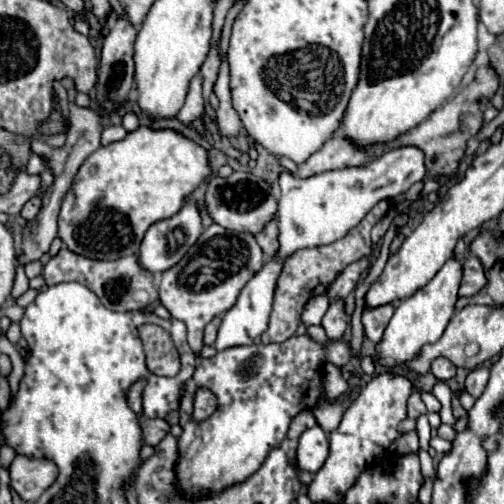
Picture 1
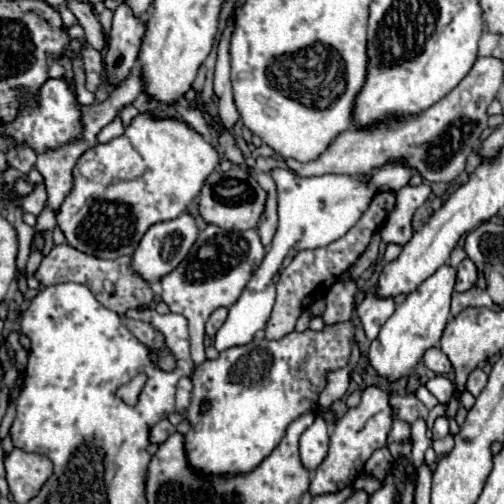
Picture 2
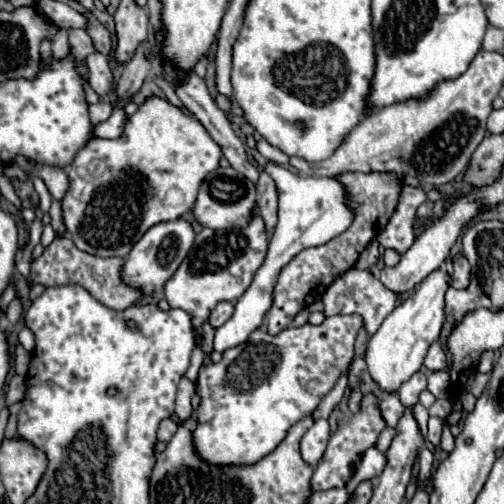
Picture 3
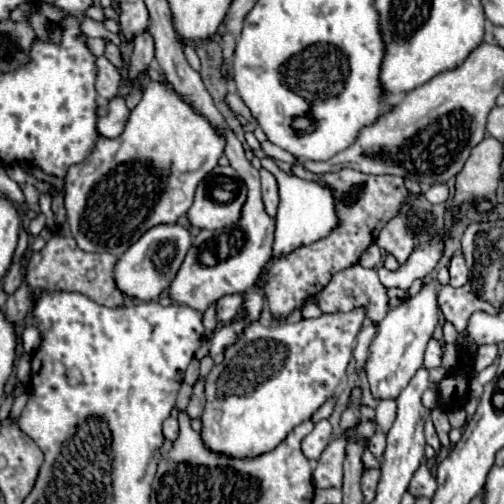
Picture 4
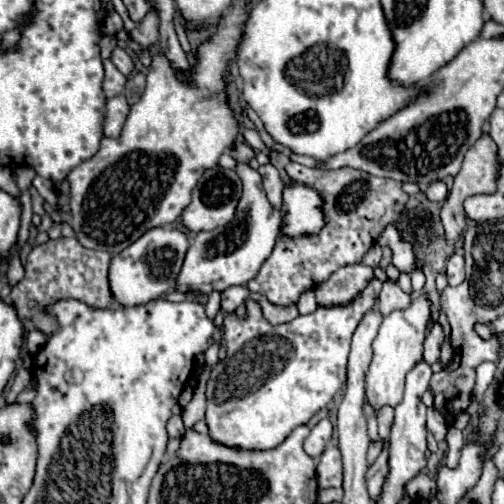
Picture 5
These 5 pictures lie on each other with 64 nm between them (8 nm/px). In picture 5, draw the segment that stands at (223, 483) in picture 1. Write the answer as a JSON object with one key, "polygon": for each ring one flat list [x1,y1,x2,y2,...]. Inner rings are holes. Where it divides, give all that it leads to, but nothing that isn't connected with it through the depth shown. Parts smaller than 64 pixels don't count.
{"polygon":[[372,280,372,288,368,288,368,292,364,292,364,296,360,296,360,300,356,300,356,304,350,304,348,308,320,308,314,312,314,314,306,314,306,316,298,316,296,320,288,322,288,324,280,324,280,326,272,326,264,320,262,312,260,312,260,306,258,302,254,300,248,300,246,302,246,308,248,308,248,318,246,320,238,320,234,314,228,314,224,316,224,338,226,338,226,358,220,360,212,372,210,372,210,378,208,378,208,388,206,388,206,398,208,398,208,404,206,404,206,424,208,424,208,434,210,438,216,442,216,444,222,444,222,446,228,446,228,448,244,448,244,450,270,450,270,448,276,448,278,444,282,444,286,440,286,436,300,424,306,424,318,410,322,410,324,406,328,406,334,398,334,394,340,390,344,378,346,378,346,364,348,364,348,352,350,352,350,344,352,344,352,334,354,330,358,328,362,316,366,312,370,312,374,308,374,300,378,298,380,294,380,288,382,288,382,282,380,280]]}

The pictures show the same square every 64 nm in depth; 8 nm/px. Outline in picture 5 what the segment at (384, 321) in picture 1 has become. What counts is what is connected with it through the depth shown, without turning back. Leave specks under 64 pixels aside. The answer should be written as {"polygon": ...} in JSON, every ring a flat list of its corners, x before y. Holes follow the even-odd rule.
{"polygon":[[350,264,336,270,320,288,314,288,318,306,334,308,352,304,374,280,374,270,364,264]]}

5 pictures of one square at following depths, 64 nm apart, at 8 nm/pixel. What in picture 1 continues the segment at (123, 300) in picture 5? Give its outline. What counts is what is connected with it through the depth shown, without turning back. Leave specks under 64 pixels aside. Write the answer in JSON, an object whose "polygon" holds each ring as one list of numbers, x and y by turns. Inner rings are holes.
{"polygon":[[186,198,184,206,180,208,180,212,176,212,174,216,154,222,140,246,140,264,144,264,144,268,148,268,148,272,164,272,168,268,172,268,174,264,180,262,180,258,196,244,198,236,202,234,202,218,200,218,200,210,198,204,192,198]]}

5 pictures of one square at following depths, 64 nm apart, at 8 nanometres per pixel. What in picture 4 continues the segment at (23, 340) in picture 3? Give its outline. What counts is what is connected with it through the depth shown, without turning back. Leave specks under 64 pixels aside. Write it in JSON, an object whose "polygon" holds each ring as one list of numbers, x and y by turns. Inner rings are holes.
{"polygon":[[28,326,21,334,21,341,24,351,31,354,39,348,41,342,40,332,35,326]]}

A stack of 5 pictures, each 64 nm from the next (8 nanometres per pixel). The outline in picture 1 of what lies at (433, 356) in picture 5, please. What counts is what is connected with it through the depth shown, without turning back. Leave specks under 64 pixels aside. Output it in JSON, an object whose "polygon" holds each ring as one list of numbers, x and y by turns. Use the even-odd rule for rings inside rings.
{"polygon":[[436,358,432,362,432,374,436,376,436,380,446,382,446,380,452,380,456,376,456,366,446,358]]}

